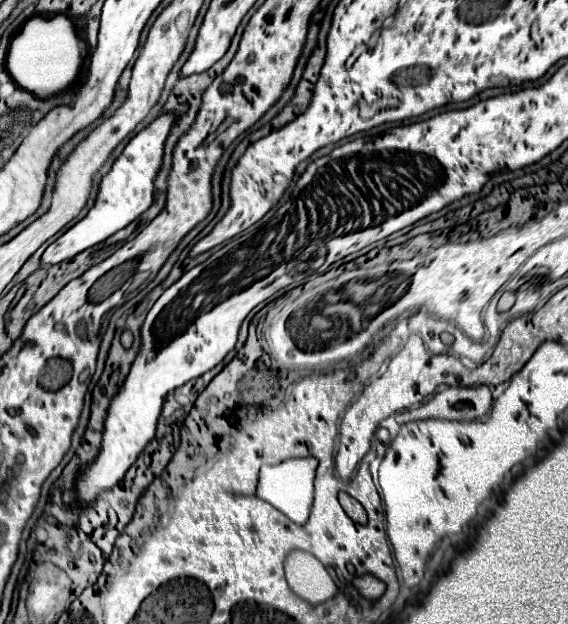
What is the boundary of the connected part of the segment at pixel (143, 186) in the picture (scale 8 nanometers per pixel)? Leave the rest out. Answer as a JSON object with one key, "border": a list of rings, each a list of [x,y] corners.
{"border":[[[166,112],[166,114],[158,116],[152,124],[148,124],[144,130],[140,130],[126,144],[124,152],[114,162],[110,174],[106,174],[102,178],[94,208],[90,208],[90,212],[80,222],[76,222],[70,230],[66,230],[58,240],[54,240],[46,248],[46,252],[42,254],[42,264],[60,264],[64,260],[74,258],[82,250],[96,246],[98,242],[106,240],[114,232],[126,228],[130,222],[134,222],[142,212],[146,212],[150,208],[152,196],[154,196],[154,178],[158,176],[162,158],[164,158],[164,144],[166,144],[166,138],[168,138],[172,126],[176,124],[176,120],[178,120],[178,116],[174,112]]]}

